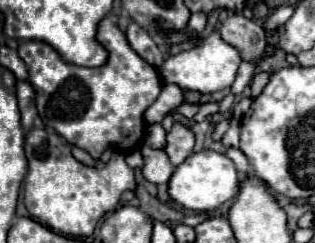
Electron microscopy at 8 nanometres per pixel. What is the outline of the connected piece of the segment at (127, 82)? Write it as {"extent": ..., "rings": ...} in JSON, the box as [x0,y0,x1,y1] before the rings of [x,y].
{"extent":[19,19,161,159],"rings":[[[103,19],[97,39],[109,51],[109,61],[97,69],[65,63],[59,53],[43,41],[23,41],[19,45],[19,57],[29,67],[29,83],[37,93],[41,121],[53,127],[69,143],[85,149],[93,159],[99,159],[103,149],[111,143],[119,151],[137,149],[145,133],[143,111],[161,93],[157,69],[153,73],[153,67],[131,49],[119,27],[115,27],[109,19]]]}

